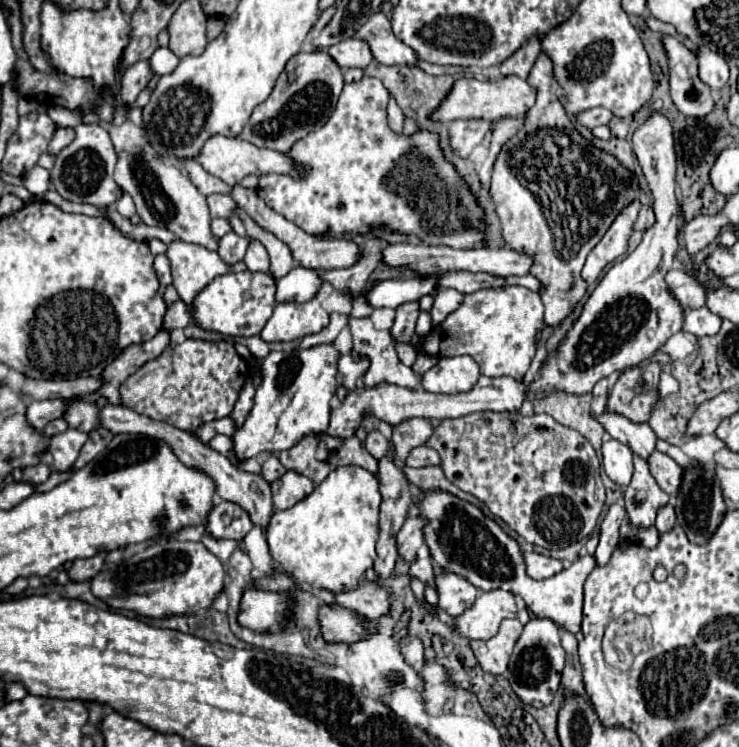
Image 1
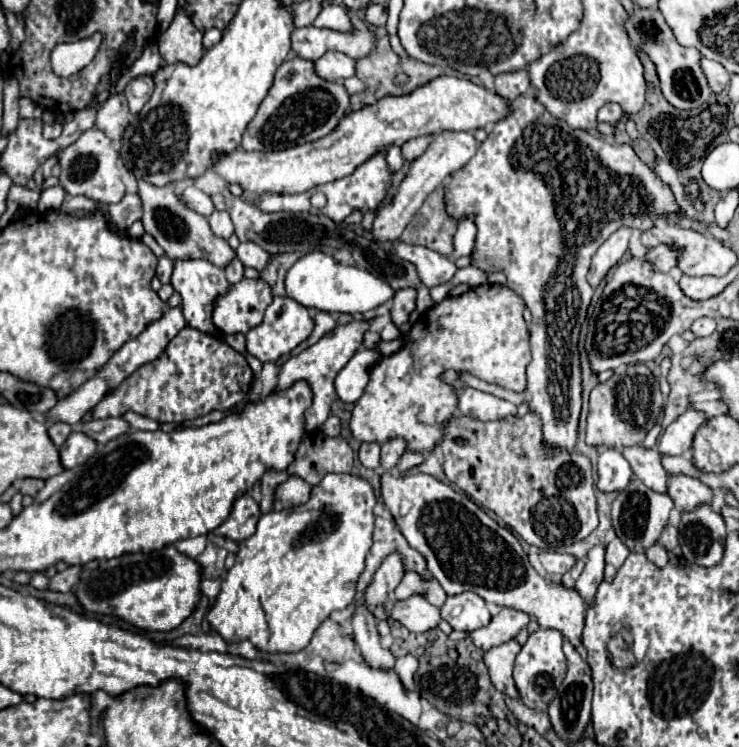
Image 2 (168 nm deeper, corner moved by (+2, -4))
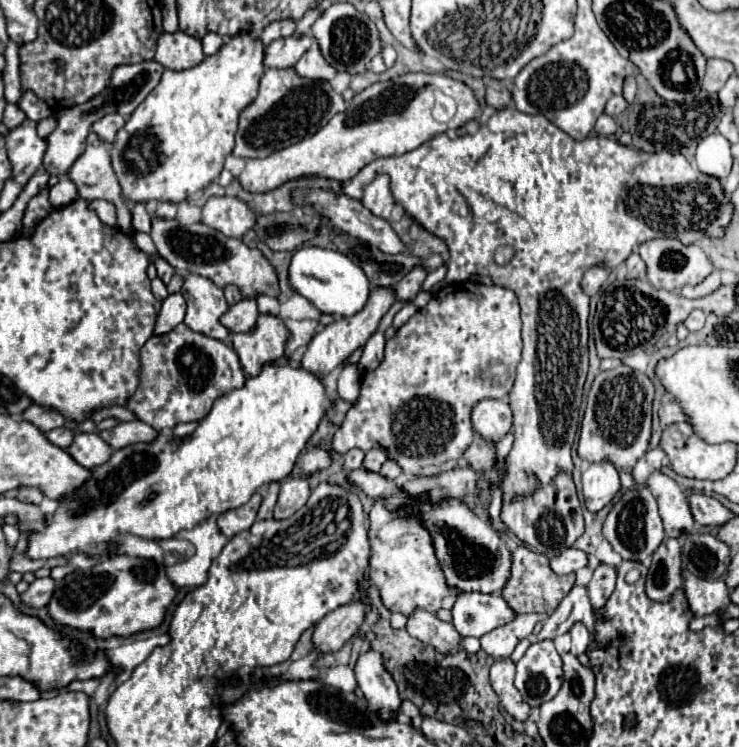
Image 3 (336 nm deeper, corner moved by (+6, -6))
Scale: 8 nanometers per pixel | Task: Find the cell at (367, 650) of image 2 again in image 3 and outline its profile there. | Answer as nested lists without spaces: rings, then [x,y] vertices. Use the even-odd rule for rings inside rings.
[[[368,649],[358,657],[354,671],[368,707],[378,715],[384,715],[384,719],[392,717],[400,707],[400,695],[392,675],[384,667],[384,657],[378,651]]]

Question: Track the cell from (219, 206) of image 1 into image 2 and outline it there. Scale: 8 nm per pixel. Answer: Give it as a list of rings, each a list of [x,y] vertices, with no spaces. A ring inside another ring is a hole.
[[[186,187],[180,193],[180,201],[184,201],[184,205],[192,207],[196,213],[200,213],[204,217],[210,217],[212,211],[214,211],[214,203],[210,201],[210,197],[196,187]]]

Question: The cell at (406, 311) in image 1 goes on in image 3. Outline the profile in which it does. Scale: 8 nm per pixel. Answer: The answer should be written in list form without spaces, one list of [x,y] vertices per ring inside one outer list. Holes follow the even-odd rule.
[[[422,267],[412,269],[412,271],[396,285],[396,289],[394,289],[396,299],[398,299],[398,301],[412,301],[412,299],[418,295],[418,291],[422,289],[424,279],[426,279],[426,271],[424,271]]]

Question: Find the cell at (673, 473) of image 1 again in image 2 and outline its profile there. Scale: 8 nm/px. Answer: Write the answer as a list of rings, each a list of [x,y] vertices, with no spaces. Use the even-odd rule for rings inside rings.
[[[672,475],[668,479],[668,495],[672,497],[678,511],[688,511],[696,509],[696,505],[712,503],[712,489],[706,487],[700,479],[686,475]]]

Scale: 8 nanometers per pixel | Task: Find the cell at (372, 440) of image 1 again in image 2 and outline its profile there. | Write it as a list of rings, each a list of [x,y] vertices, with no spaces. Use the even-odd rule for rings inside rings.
[[[362,443],[358,451],[358,459],[364,467],[376,469],[380,465],[380,445],[378,443]]]

